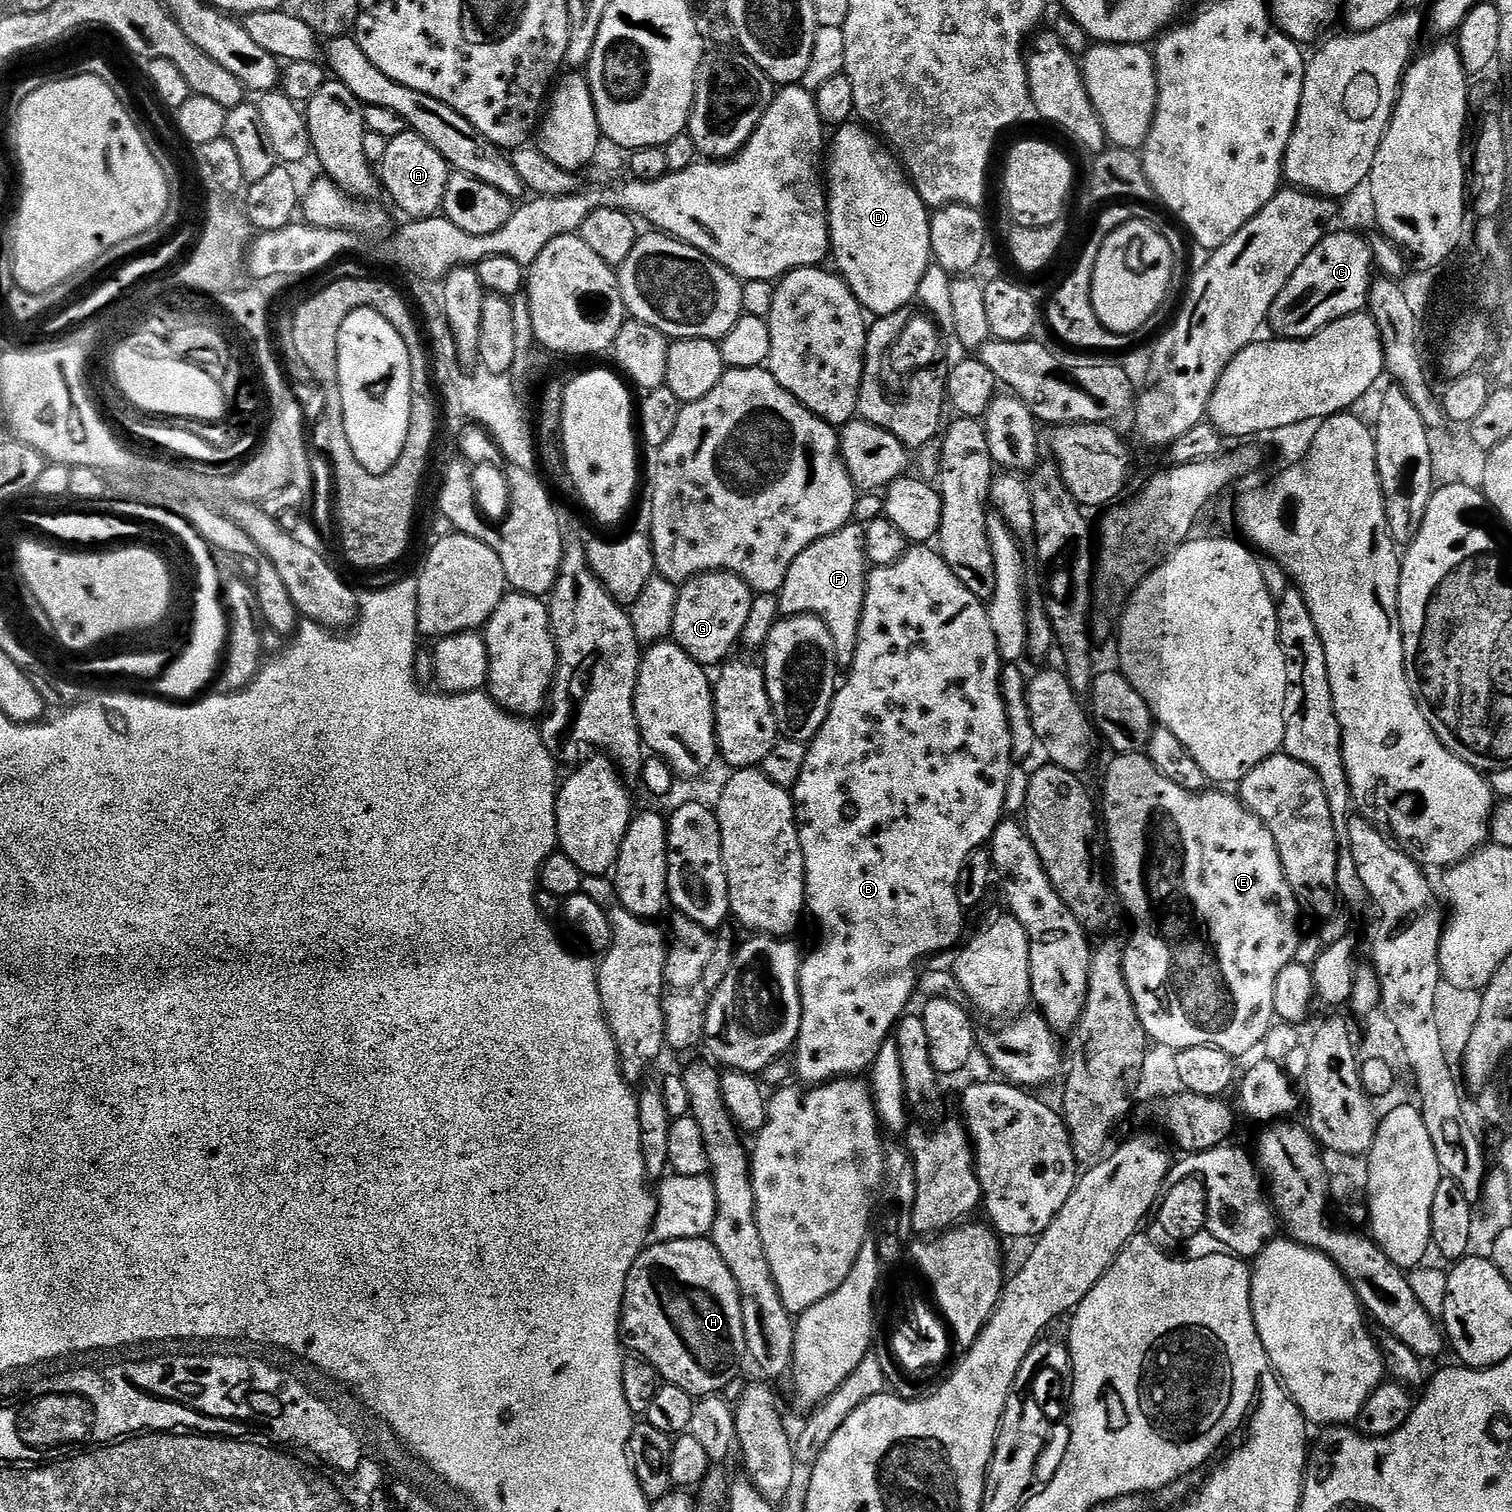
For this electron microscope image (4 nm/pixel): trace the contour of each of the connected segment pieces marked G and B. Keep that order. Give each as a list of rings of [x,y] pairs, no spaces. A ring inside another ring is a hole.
[[[701,572],[678,591],[671,639],[686,650],[694,662],[705,666],[723,665],[733,655],[732,647],[741,643],[753,599],[751,586],[742,578],[729,572]]]
[[[909,547],[892,564],[873,567],[869,571],[858,640],[850,667],[848,677],[845,680],[843,677],[836,695],[832,697],[826,722],[822,722],[818,734],[808,744],[806,766],[802,766],[802,774],[795,788],[791,789],[792,803],[796,806],[796,829],[806,866],[804,899],[807,911],[810,916],[812,912],[820,927],[820,945],[809,956],[807,953],[800,965],[802,1018],[794,1045],[794,1072],[796,1076],[800,1075],[804,1086],[819,1086],[867,1073],[879,1054],[879,1048],[884,1040],[893,1035],[892,1027],[903,1018],[912,994],[914,996],[917,991],[916,963],[950,947],[959,938],[965,913],[956,893],[958,874],[962,874],[966,858],[991,841],[992,831],[1005,815],[1006,786],[1014,767],[1010,726],[1000,693],[1002,661],[996,646],[996,635],[992,632],[982,600],[958,580],[935,547]]]

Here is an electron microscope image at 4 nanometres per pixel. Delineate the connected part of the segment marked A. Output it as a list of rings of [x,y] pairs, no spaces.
[[[405,130],[388,141],[386,154],[378,163],[378,179],[383,191],[386,196],[388,192],[398,211],[408,215],[409,221],[425,220],[443,209],[449,175],[450,165],[446,158],[442,158],[426,138],[411,130]]]

